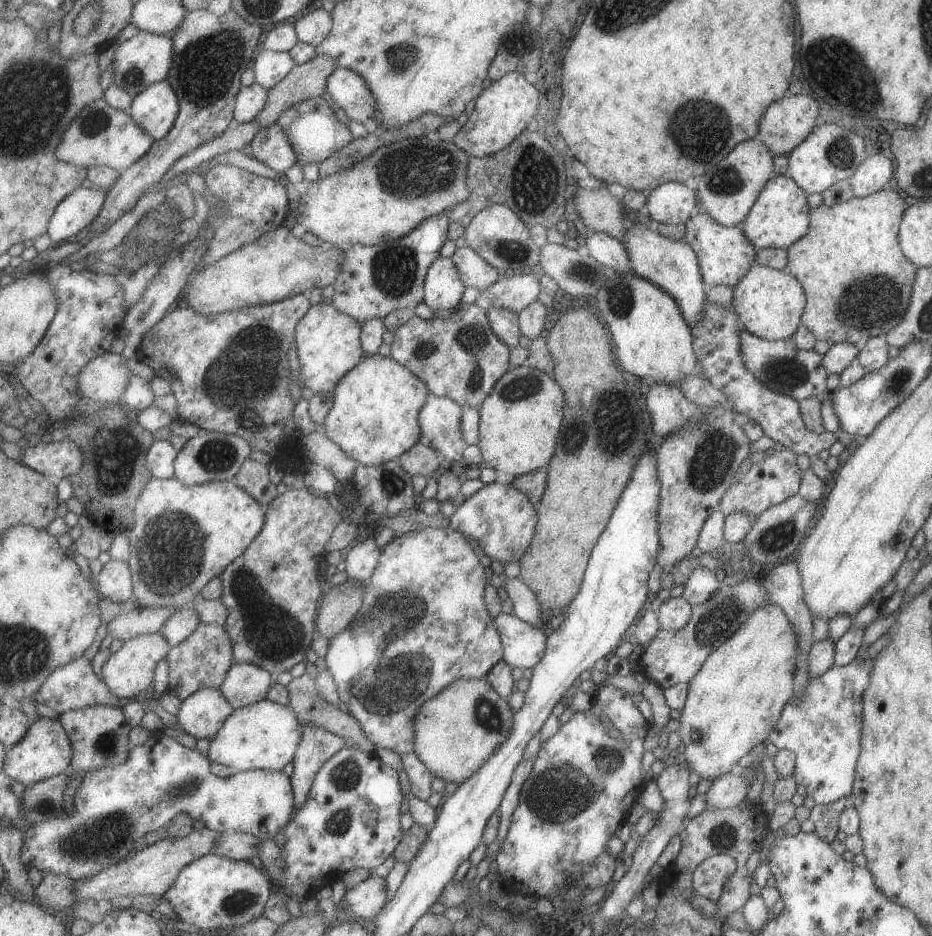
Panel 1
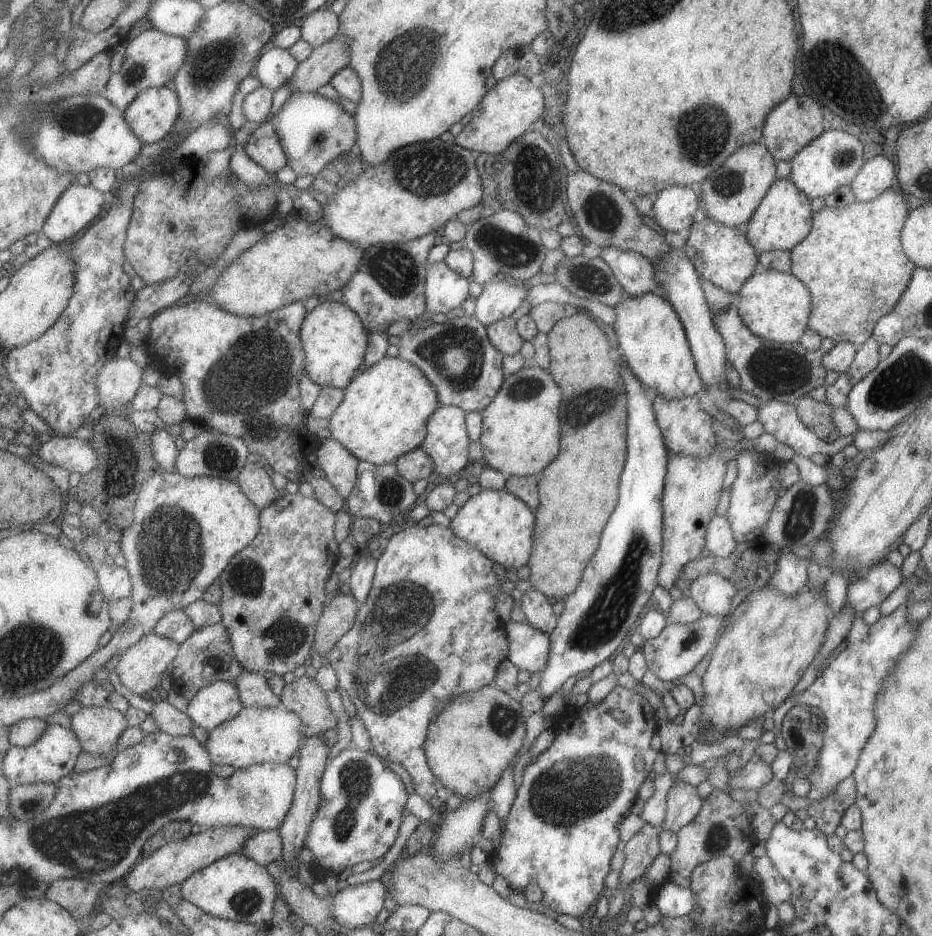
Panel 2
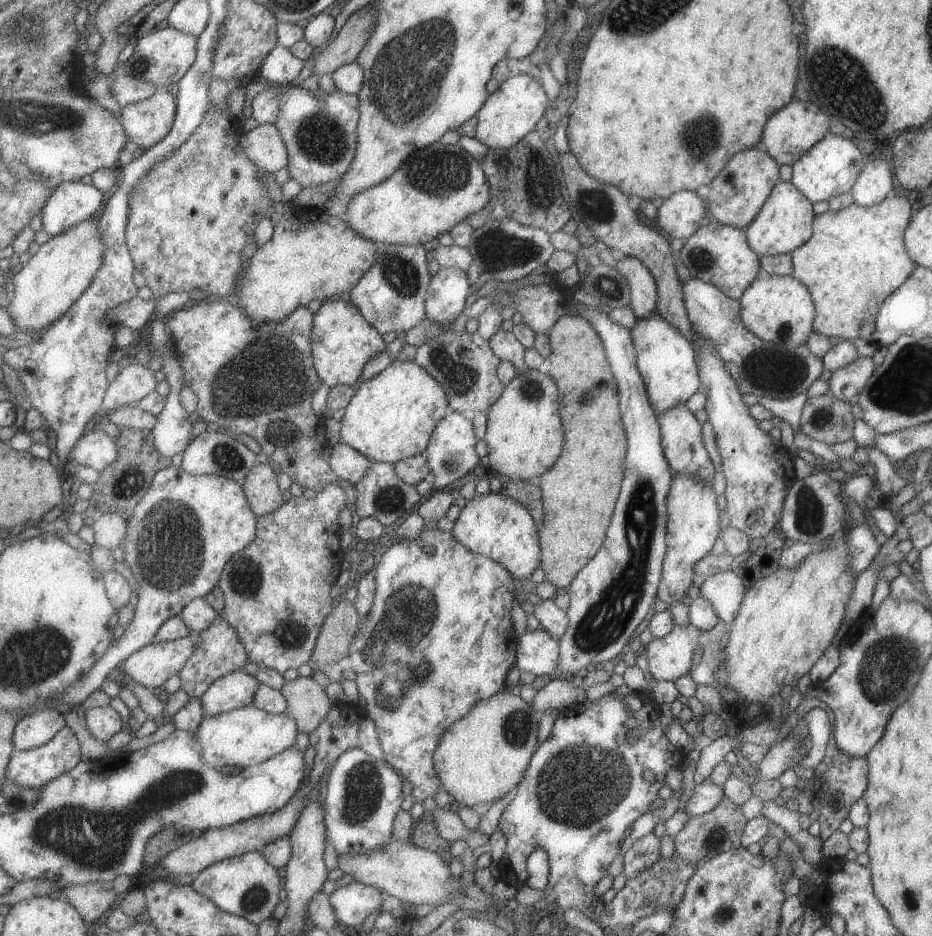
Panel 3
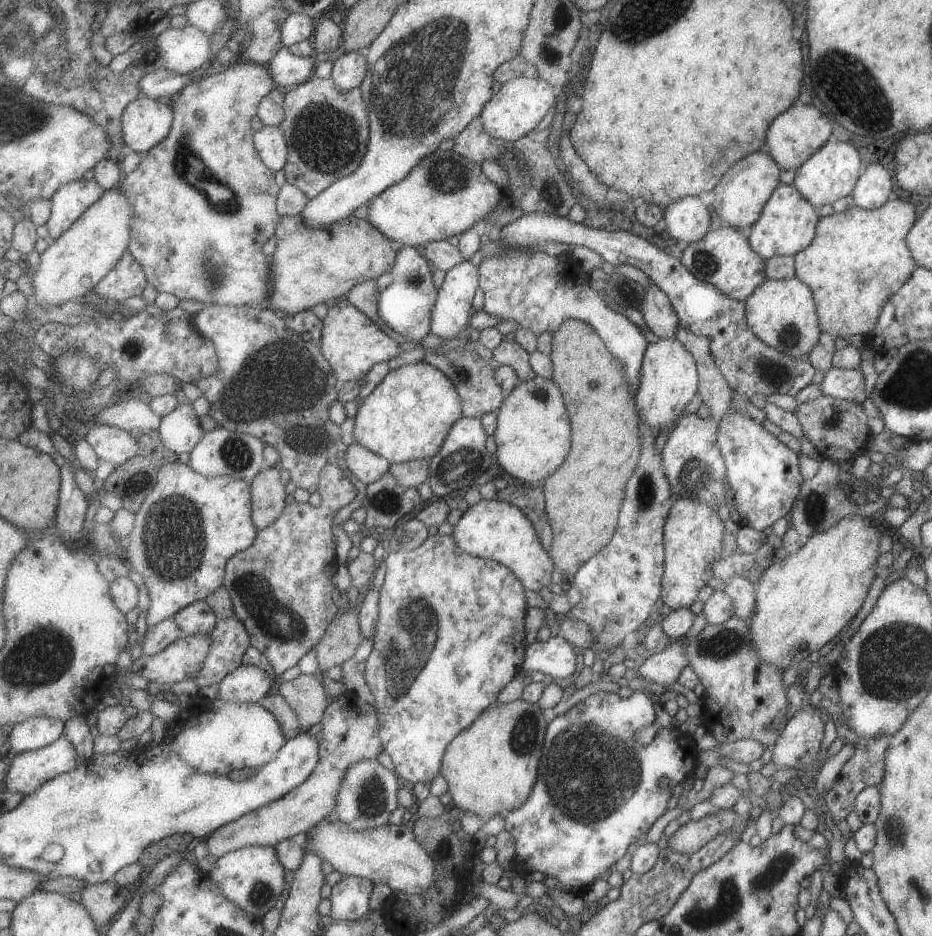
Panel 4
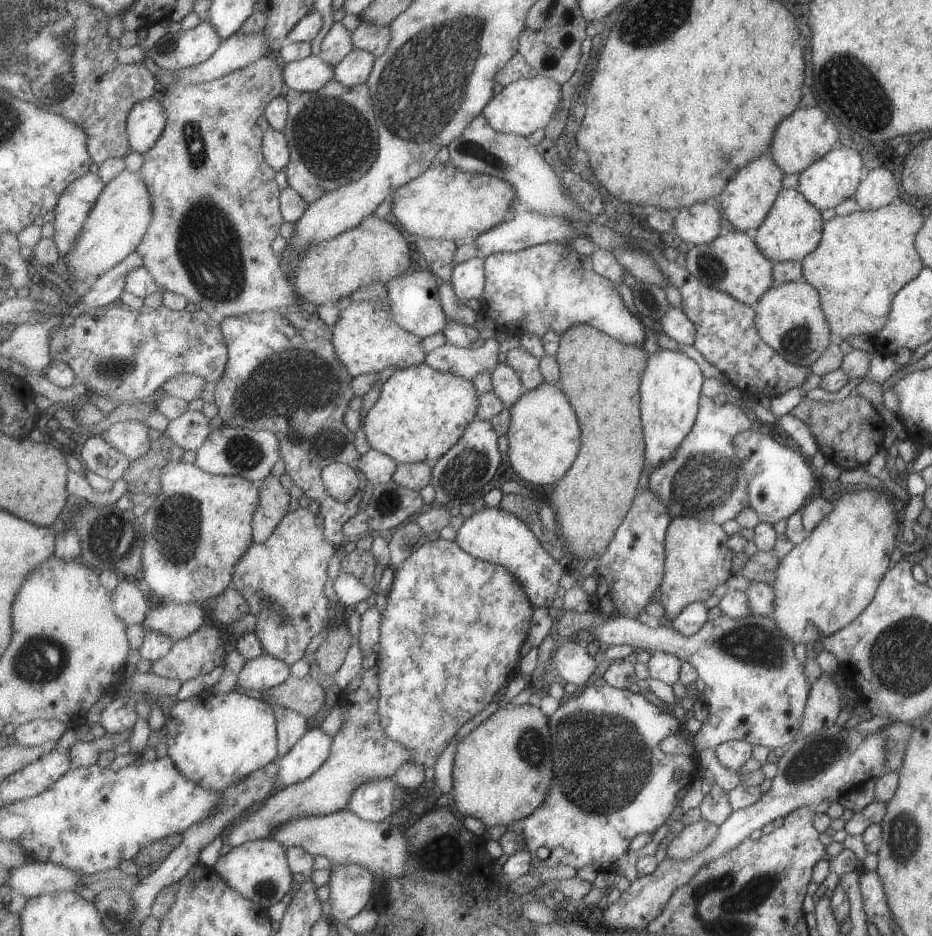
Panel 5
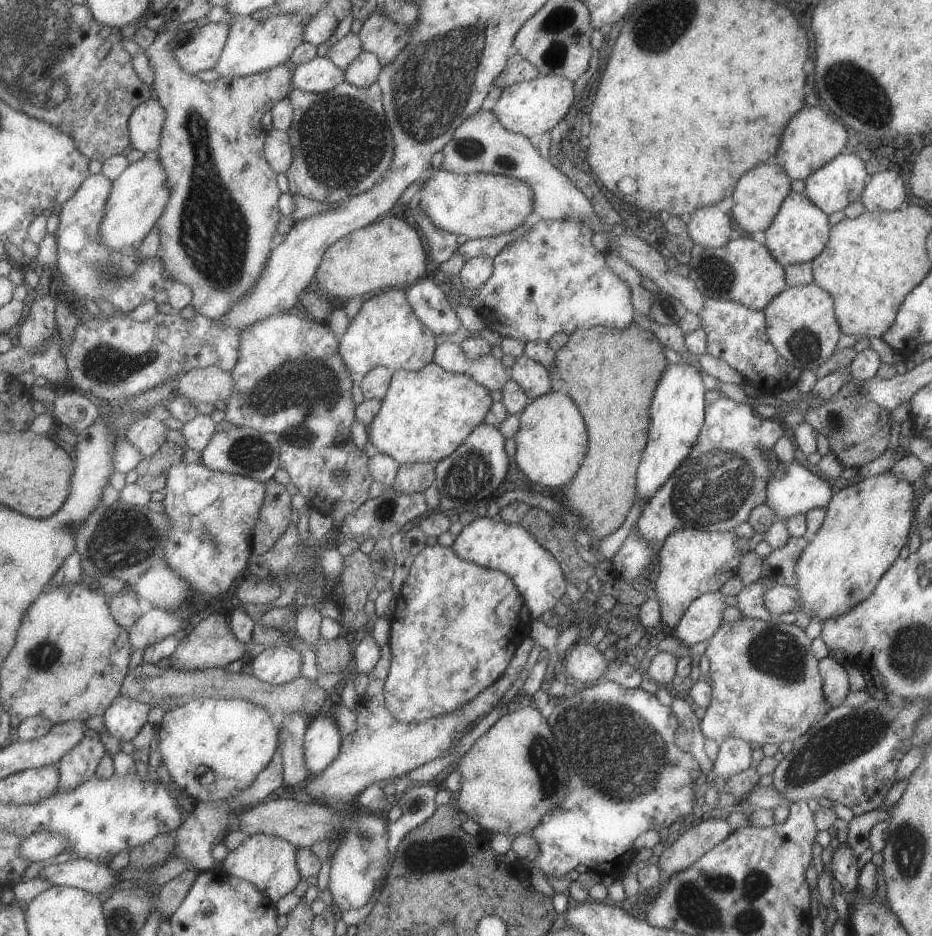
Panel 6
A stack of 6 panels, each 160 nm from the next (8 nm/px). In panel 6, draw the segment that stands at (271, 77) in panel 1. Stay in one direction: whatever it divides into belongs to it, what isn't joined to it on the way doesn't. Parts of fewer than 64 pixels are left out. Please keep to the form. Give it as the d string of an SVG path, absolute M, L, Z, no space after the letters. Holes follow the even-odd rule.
M327 56L299 65L293 74L294 88L309 93L332 92L345 83L345 70Z

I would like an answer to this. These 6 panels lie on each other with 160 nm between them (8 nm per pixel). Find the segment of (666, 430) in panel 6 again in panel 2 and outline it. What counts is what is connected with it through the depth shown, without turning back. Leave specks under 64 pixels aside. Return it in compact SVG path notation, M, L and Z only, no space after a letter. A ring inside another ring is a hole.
M622 291L621 296L621 300L613 306L613 330L618 352L639 383L647 386L646 389L655 388L658 396L669 400L701 395L705 392L683 326L671 304L655 292L628 296Z

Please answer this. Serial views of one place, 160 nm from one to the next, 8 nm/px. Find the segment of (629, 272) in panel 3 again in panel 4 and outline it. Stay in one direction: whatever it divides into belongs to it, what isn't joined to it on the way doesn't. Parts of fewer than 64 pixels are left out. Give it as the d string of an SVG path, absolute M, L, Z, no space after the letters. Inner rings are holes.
M646 286L646 292L639 304L639 312L653 336L666 339L675 337L679 319L667 295L657 286Z

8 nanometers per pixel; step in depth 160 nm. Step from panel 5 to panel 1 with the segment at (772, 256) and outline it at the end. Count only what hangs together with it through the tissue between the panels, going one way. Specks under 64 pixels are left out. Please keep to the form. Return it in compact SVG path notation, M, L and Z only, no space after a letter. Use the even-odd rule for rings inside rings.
M774 175L761 189L739 229L755 250L786 249L807 232L809 219L806 196L788 176Z

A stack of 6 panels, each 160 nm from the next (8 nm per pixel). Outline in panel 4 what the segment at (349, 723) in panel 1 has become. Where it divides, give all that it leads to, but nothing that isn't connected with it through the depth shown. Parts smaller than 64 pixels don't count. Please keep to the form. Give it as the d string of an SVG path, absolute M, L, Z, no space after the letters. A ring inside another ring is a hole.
M301 673L292 681L283 681L279 692L296 709L303 730L323 722L327 707L327 690L323 688L322 676Z

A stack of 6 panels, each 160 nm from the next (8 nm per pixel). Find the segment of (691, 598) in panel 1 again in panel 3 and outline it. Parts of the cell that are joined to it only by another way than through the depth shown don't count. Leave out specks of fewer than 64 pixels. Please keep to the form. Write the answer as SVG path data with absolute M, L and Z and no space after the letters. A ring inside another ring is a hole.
M731 570L705 577L699 587L700 596L710 602L726 626L731 626L746 589L742 580Z

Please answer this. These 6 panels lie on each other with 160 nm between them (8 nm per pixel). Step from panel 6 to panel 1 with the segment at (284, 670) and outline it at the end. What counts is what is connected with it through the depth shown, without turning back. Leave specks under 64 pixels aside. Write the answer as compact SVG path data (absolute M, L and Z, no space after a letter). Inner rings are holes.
M205 688L182 702L177 720L179 726L193 738L212 740L234 710L220 688Z

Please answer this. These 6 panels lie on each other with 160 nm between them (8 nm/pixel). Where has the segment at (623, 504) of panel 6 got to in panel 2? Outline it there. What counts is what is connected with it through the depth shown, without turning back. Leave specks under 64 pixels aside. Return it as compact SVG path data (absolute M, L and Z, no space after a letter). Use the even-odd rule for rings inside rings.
M569 312L564 318L561 318L560 322L557 322L557 326L551 330L548 334L551 346L552 364L550 373L555 378L557 384L561 386L563 390L563 399L561 400L561 453L560 456L541 474L540 484L540 508L536 512L536 535L535 535L535 547L533 548L532 560L529 560L527 564L530 569L530 579L528 581L534 586L535 589L543 592L547 597L552 600L565 600L569 595L572 595L576 588L580 584L580 580L583 578L584 570L588 566L589 560L596 555L597 548L599 547L599 541L601 536L601 530L609 518L609 514L615 511L615 506L619 503L619 485L620 476L623 474L624 463L627 450L627 436L625 422L627 422L627 396L625 393L625 384L621 380L621 376L617 376L617 368L609 362L607 358L607 348L609 348L609 342L605 340L605 334L597 328L597 324L582 312Z

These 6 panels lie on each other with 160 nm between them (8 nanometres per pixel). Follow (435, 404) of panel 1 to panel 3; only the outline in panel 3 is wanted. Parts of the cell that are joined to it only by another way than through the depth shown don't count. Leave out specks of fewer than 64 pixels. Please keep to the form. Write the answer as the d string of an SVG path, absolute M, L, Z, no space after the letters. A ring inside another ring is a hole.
M452 411L441 420L433 433L427 450L423 453L432 470L433 490L443 490L449 484L453 484L455 480L459 480L465 474L469 474L471 470L475 470L475 466L481 460L481 456L477 454L477 442L479 442L479 438L475 434L475 425L471 415Z

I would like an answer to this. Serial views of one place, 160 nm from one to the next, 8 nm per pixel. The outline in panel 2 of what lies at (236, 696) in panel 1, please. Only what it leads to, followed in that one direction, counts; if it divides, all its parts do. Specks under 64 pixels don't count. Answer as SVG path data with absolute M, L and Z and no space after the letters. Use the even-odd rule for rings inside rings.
M244 670L235 680L244 707L266 708L282 706L282 698L272 690L268 678L258 671Z

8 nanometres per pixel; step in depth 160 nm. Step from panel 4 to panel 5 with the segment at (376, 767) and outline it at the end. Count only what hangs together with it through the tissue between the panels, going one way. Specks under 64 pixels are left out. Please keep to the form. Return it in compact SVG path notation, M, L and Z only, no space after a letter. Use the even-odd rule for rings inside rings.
M394 778L375 779L363 783L352 794L347 809L368 821L387 821L395 811L393 802L397 798L397 787L399 786Z

